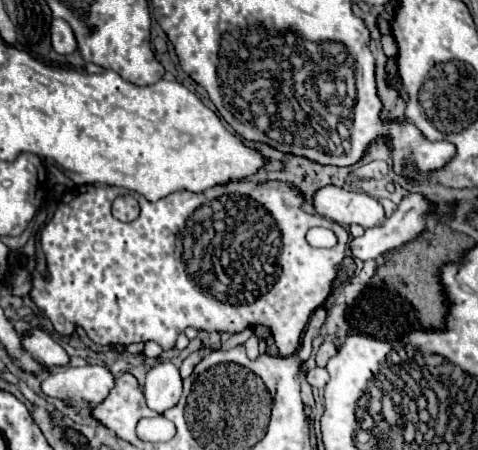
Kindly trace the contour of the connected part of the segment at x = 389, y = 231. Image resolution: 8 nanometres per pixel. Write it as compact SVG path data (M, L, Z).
M408 194L398 210L386 218L380 226L374 226L374 228L366 228L364 234L360 238L352 238L350 240L350 250L352 250L352 256L358 258L358 260L376 260L380 258L384 252L388 250L394 250L406 242L412 242L418 234L422 234L426 228L428 228L428 220L426 220L426 214L434 210L434 206L420 194Z

